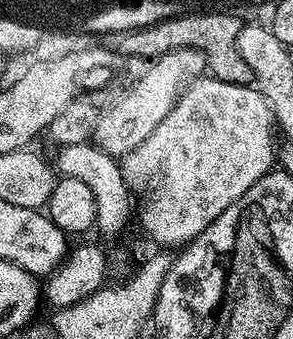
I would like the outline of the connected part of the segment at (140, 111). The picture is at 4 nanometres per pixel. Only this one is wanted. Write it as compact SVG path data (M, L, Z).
M196 49L172 50L168 54L160 55L159 58L153 60L147 67L149 68L137 79L134 87L122 94L107 110L105 108L98 116L92 141L94 145L98 146L108 156L122 159L125 155L136 149L138 145L146 141L154 129L162 123L166 114L170 113L170 109L180 99L182 91L185 91L195 78L201 78L207 70L205 56Z

